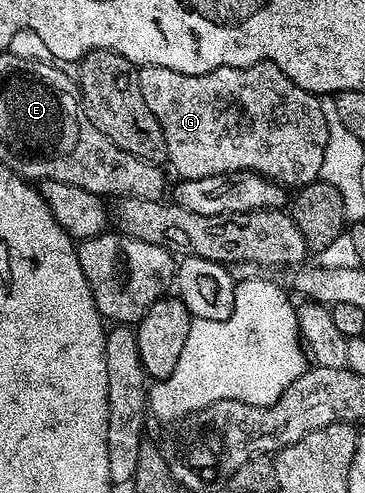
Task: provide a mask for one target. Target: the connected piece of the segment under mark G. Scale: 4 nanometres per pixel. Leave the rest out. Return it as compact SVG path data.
M145 64L139 68L139 85L141 98L145 98L145 106L153 110L153 118L163 127L167 139L167 160L175 167L176 177L184 180L193 178L209 178L210 176L228 176L231 172L259 172L276 184L282 184L291 190L298 190L305 184L313 184L320 179L321 158L325 158L325 142L329 138L329 130L325 122L325 114L321 114L321 102L316 93L305 90L286 76L276 64L254 64L248 68L218 68L205 74L181 74L177 70L169 70L165 66Z

